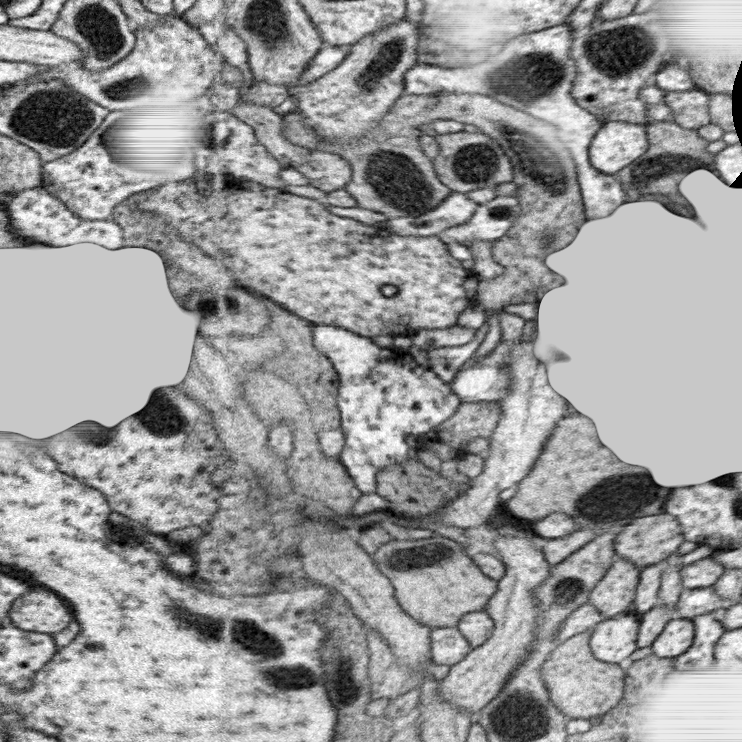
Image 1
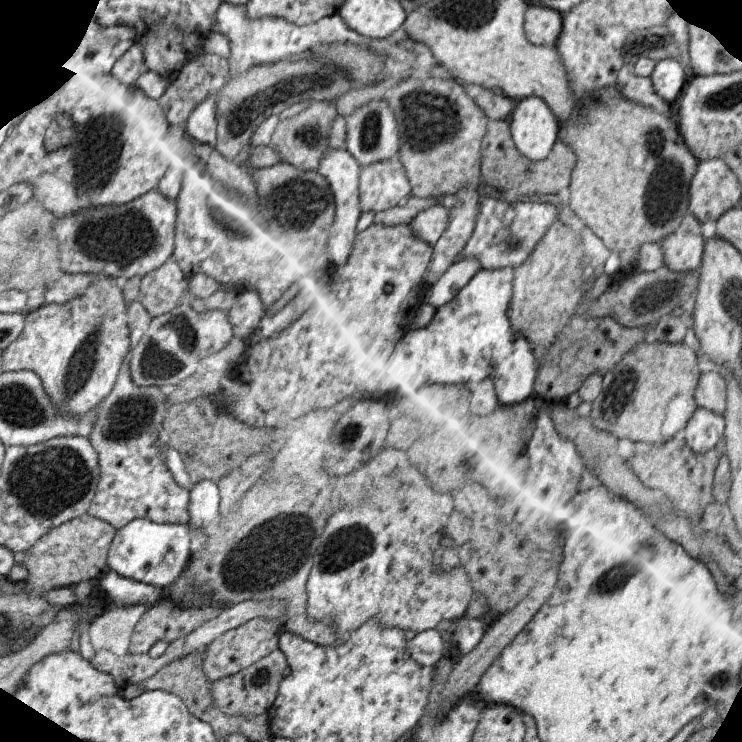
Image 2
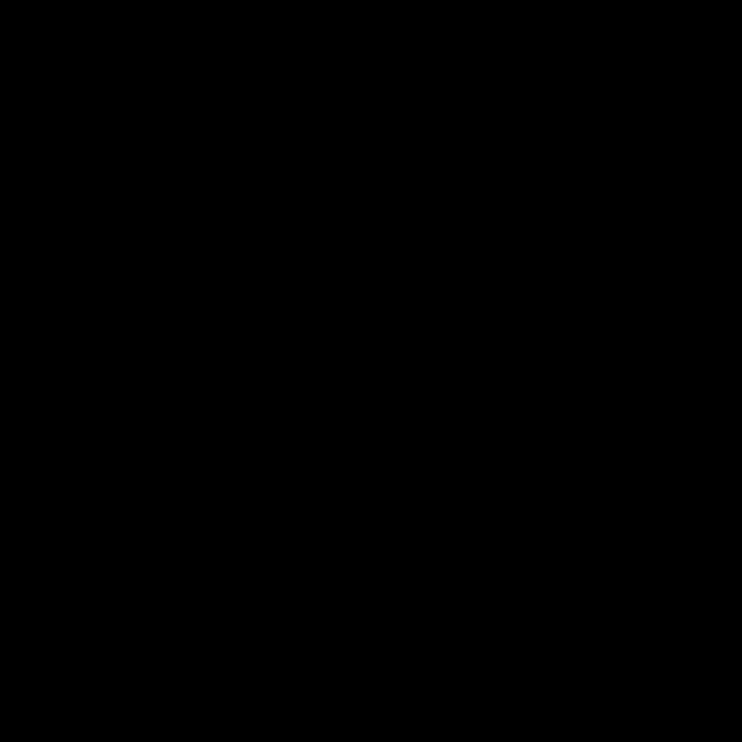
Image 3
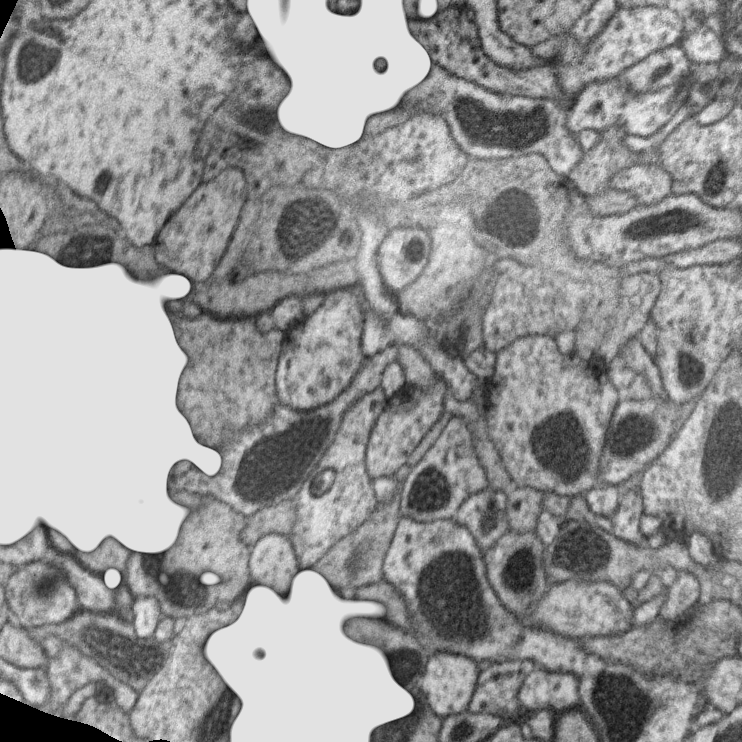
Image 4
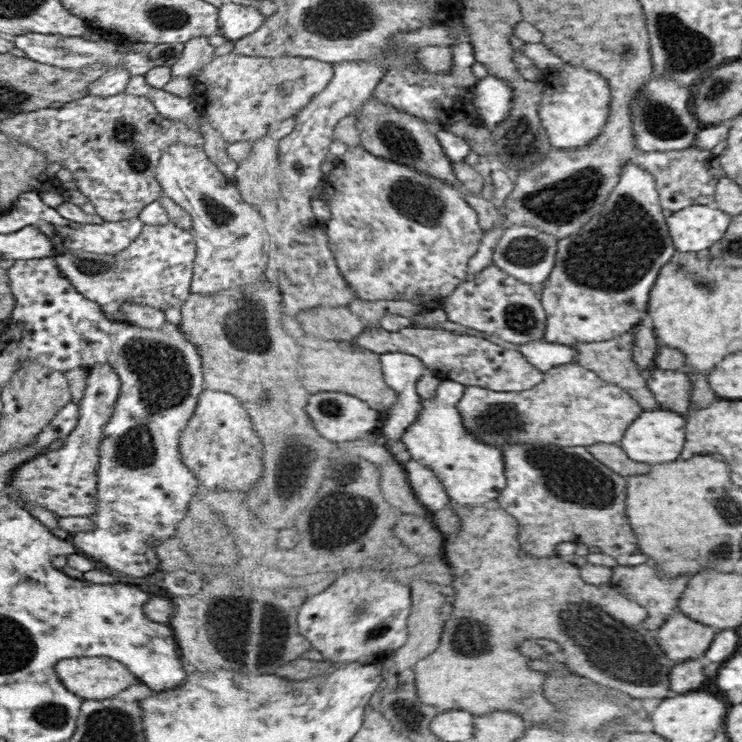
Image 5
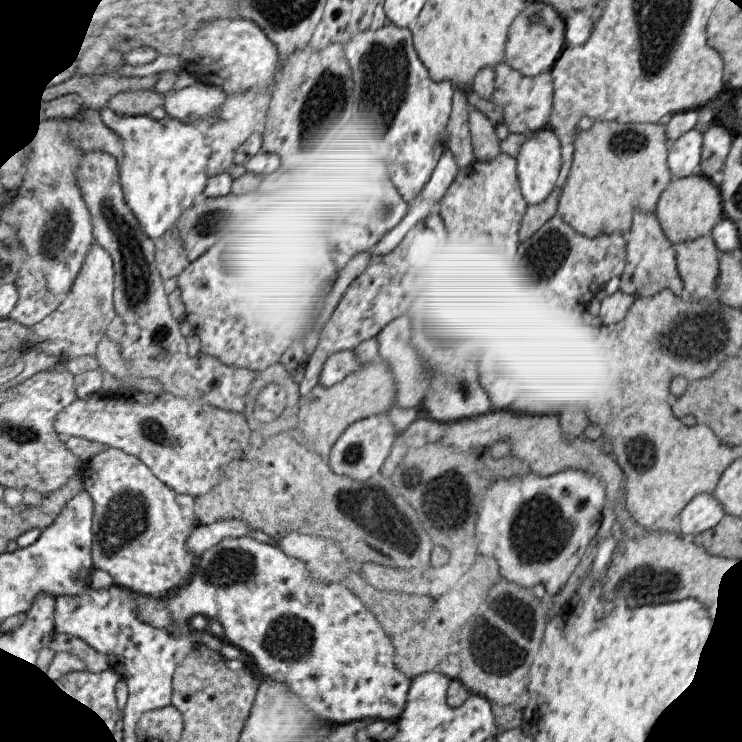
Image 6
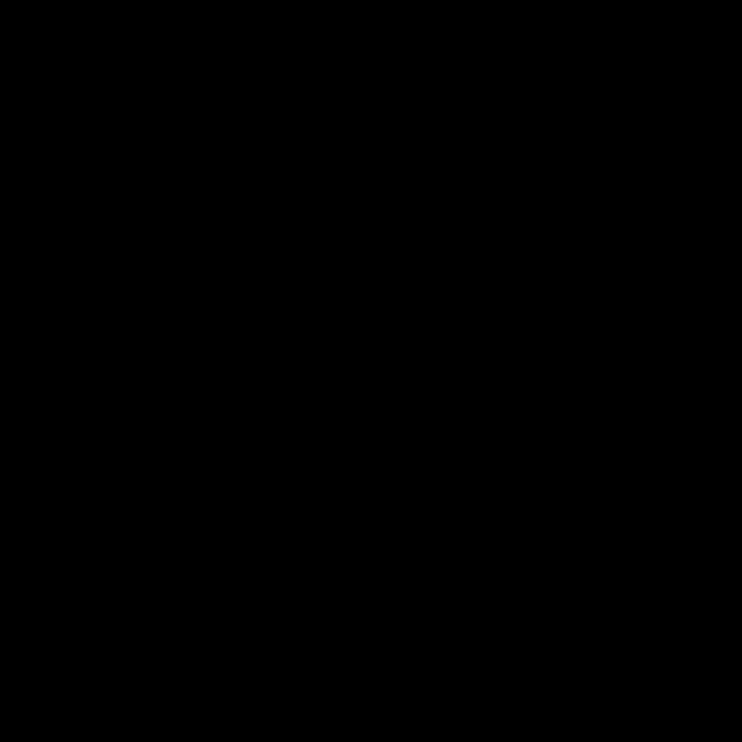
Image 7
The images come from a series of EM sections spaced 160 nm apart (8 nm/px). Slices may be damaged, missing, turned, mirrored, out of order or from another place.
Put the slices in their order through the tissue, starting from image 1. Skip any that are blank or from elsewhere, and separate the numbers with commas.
1, 2, 4, 5, 6

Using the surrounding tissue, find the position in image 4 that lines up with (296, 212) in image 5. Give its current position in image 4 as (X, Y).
(578, 313)

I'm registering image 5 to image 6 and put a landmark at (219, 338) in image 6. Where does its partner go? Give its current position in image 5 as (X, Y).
(335, 231)

